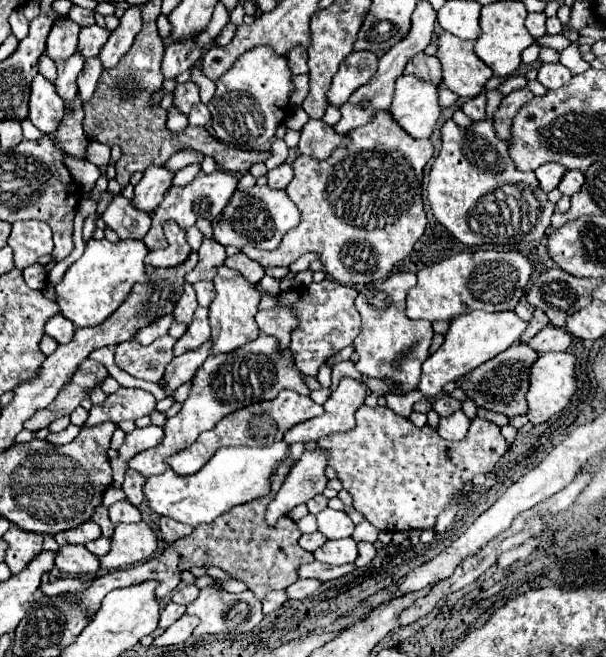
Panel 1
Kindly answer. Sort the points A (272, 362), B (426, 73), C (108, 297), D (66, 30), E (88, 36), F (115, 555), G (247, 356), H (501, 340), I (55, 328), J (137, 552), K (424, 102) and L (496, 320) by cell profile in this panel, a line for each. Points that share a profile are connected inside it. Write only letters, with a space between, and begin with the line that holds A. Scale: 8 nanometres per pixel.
A G
B
C
D
E
F J
H L
I
K

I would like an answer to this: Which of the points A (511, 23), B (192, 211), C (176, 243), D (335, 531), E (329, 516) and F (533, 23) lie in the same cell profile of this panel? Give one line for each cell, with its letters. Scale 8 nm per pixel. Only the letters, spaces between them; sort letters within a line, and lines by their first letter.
A
B
C
D E
F

